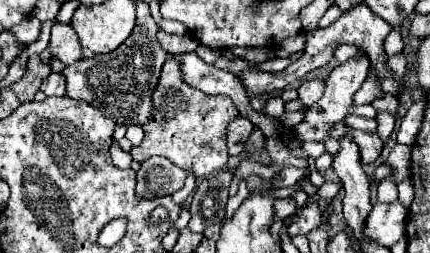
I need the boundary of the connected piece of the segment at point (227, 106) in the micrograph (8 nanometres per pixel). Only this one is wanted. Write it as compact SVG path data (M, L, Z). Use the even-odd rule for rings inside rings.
M168 56L162 66L152 106L154 114L150 116L150 122L142 126L144 140L130 150L136 162L144 162L150 156L164 156L182 170L192 168L198 180L218 172L228 162L226 126L234 114L238 114L234 102L230 102L230 98L208 98L198 88L182 82L182 70L174 56Z

